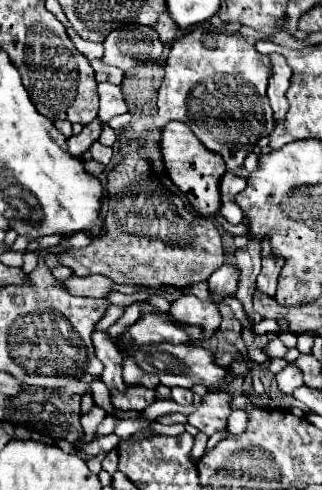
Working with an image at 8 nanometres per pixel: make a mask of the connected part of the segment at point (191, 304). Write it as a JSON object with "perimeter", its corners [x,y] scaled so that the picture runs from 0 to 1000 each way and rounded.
{"perimeter":[[[562,602],[531,618],[525,647],[575,667],[618,667],[630,692],[655,692],[680,663],[686,639],[661,614],[624,614],[599,602]]]}

